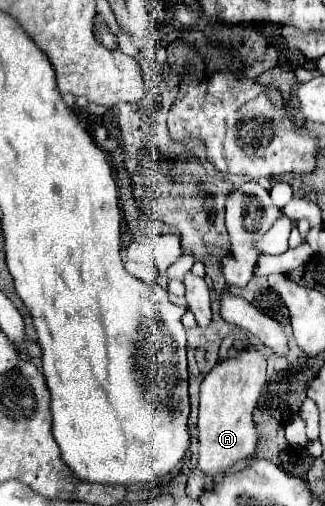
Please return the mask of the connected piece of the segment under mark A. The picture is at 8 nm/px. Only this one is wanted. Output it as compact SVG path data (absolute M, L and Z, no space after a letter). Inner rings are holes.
M242 349L238 357L218 361L200 385L200 413L196 421L198 431L198 467L212 475L214 481L222 477L236 461L252 457L256 449L256 427L252 411L262 395L266 383L266 357L258 349Z

